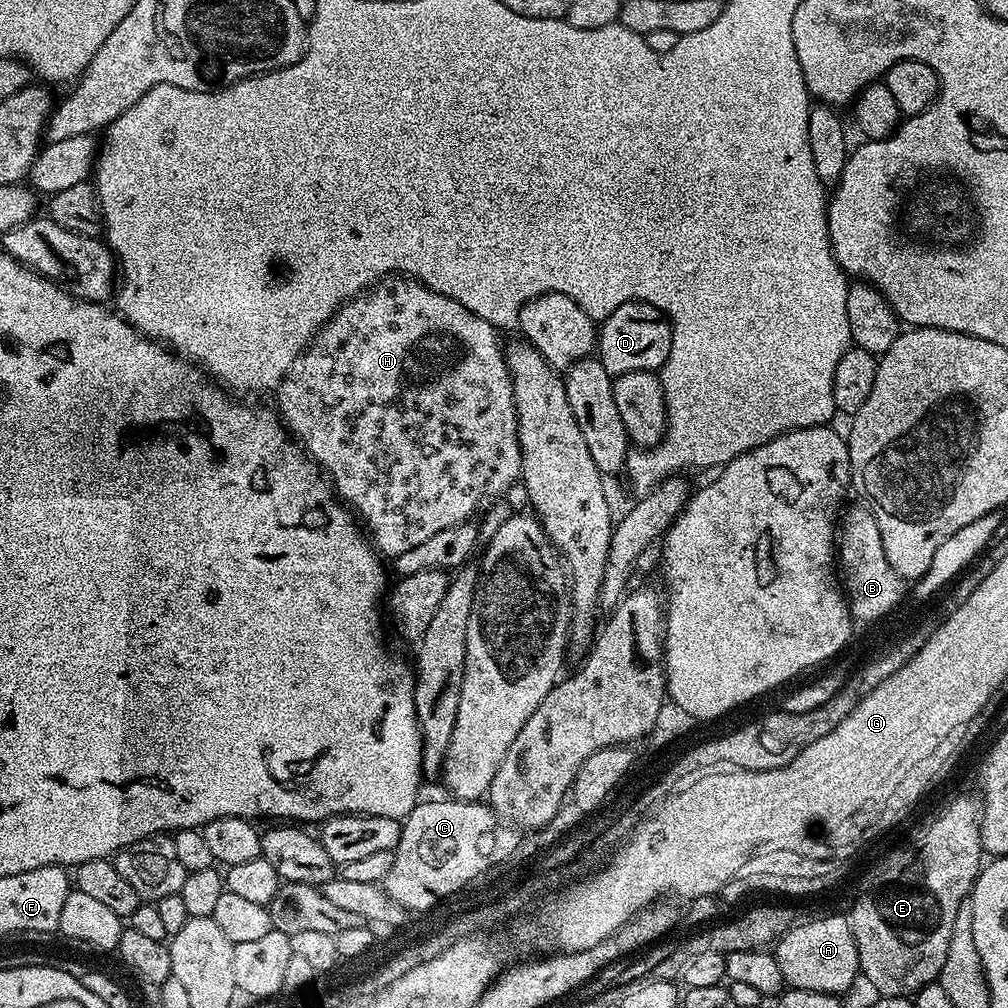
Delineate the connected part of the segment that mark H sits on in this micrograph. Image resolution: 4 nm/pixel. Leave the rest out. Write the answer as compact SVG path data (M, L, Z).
M393 274L377 280L371 288L365 288L360 295L347 300L312 337L303 356L292 365L279 388L275 389L275 407L285 429L295 437L299 447L323 469L343 503L354 509L381 557L395 558L442 530L467 525L471 521L468 519L483 506L484 500L502 495L512 483L520 480L522 454L518 442L516 407L513 404L512 376L508 373L504 348L496 336L499 336L498 329L493 324L486 322L486 318L478 318L478 314L466 310L466 306L462 306L454 298L446 298L430 290L411 276Z

